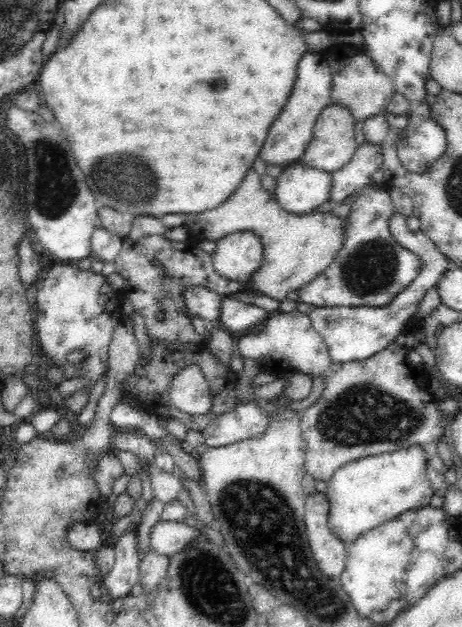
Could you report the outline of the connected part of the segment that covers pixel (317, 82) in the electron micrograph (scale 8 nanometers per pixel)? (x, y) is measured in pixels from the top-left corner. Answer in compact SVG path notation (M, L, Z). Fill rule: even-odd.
M305 53L299 60L297 66L297 78L291 98L287 100L287 106L283 107L283 112L275 120L275 126L271 126L267 134L267 142L261 150L261 160L268 164L277 164L281 168L291 166L299 162L303 152L305 152L311 138L313 138L313 128L319 114L325 106L332 103L330 92L332 88L332 72L327 64L327 60L320 53Z

